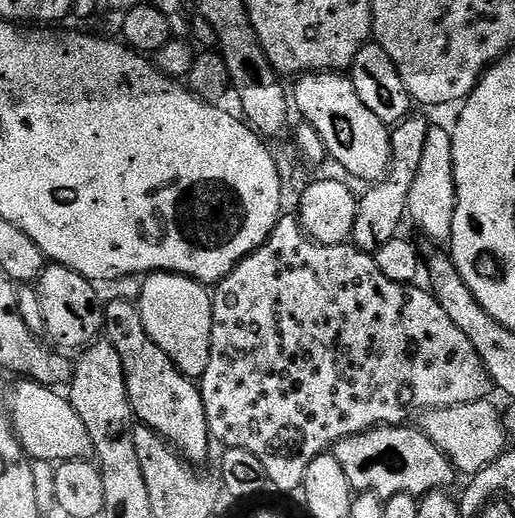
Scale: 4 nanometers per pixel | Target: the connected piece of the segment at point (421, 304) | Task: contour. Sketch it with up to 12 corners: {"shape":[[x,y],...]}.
{"shape":[[294,216],[212,290],[211,439],[301,491],[480,402],[429,289]]}

